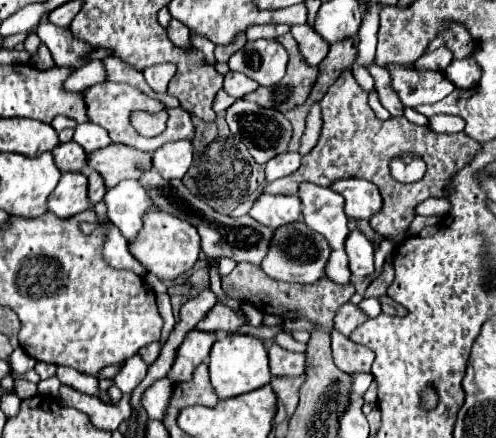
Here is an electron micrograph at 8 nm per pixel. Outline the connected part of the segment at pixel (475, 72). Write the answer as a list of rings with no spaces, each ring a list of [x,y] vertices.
[[[464,58],[464,60],[454,60],[444,72],[448,74],[448,80],[456,88],[470,88],[478,82],[480,78],[480,68],[478,64],[472,62],[474,58]]]

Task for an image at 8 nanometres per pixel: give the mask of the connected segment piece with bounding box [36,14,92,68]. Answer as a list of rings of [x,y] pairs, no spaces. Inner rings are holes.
[[[44,14],[40,18],[36,32],[38,32],[40,40],[50,48],[56,66],[80,68],[82,66],[80,56],[84,52],[92,50],[92,46],[72,38],[72,32],[68,28],[56,28],[56,24],[48,24],[48,14]]]

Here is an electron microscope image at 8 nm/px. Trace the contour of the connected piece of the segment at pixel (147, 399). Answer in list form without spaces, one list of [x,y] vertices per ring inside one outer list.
[[[160,378],[156,380],[156,384],[152,384],[152,388],[148,388],[142,396],[142,404],[144,404],[144,410],[150,418],[156,418],[156,420],[162,420],[164,416],[164,408],[170,400],[170,394],[172,394],[172,382],[166,380],[166,378]]]

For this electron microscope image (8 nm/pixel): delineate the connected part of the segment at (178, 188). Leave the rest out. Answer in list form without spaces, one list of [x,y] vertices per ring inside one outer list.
[[[150,168],[148,172],[142,172],[142,176],[138,180],[140,180],[140,184],[144,184],[152,204],[158,210],[164,210],[180,220],[190,222],[194,228],[198,228],[198,234],[202,238],[202,252],[208,258],[216,258],[216,260],[232,258],[234,262],[260,264],[262,258],[266,256],[266,250],[268,250],[268,244],[272,238],[272,230],[262,226],[248,214],[240,216],[240,218],[224,216],[224,214],[216,212],[214,208],[210,208],[206,202],[198,200],[194,194],[190,194],[188,188],[182,184],[182,180],[164,180],[154,168]]]

